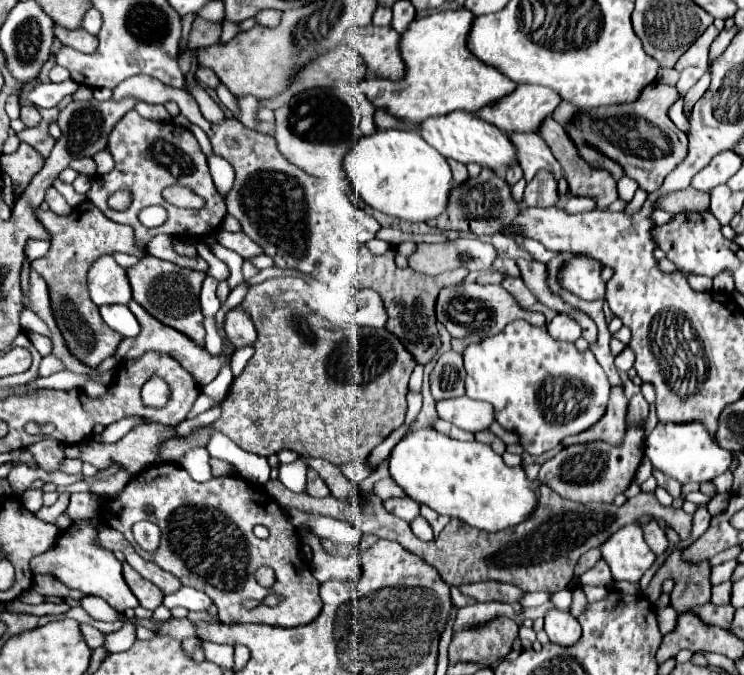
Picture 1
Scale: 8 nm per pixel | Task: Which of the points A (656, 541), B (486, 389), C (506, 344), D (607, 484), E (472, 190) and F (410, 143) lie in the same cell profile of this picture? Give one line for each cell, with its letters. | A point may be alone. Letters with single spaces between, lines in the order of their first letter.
A
B C
D
E
F

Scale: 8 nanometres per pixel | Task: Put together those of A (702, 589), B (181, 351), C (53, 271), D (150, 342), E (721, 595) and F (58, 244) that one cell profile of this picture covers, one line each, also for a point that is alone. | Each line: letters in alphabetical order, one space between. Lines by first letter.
A
B D
C F
E

